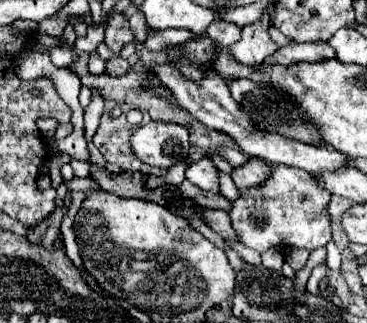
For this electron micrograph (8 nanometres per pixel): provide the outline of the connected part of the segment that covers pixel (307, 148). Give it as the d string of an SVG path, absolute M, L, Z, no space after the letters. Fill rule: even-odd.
M167 62L155 64L153 72L159 76L161 84L165 88L169 88L169 92L175 96L179 108L187 110L195 120L203 122L205 126L227 134L251 158L261 158L261 160L265 160L265 162L269 162L273 166L285 164L285 166L301 168L301 170L305 170L309 174L319 174L323 170L339 170L341 166L349 166L347 156L339 154L337 150L329 150L325 146L317 148L317 146L311 146L311 144L297 142L293 138L285 138L285 136L281 138L279 134L269 134L269 132L259 130L253 124L251 116L247 112L243 112L241 106L231 98L227 82L223 78L217 78L217 74L209 74L201 82L193 82L193 80L185 78L173 64L167 64Z

